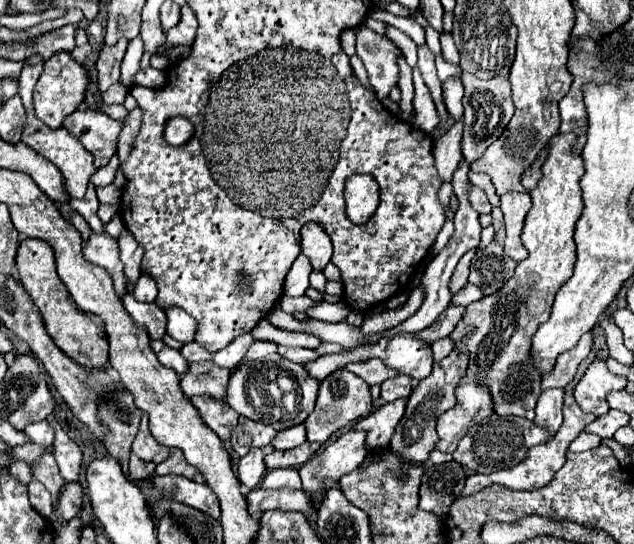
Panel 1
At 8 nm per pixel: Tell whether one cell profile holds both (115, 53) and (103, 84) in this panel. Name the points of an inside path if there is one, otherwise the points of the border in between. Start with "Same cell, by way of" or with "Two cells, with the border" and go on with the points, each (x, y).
Same cell, by way of (110, 58)

